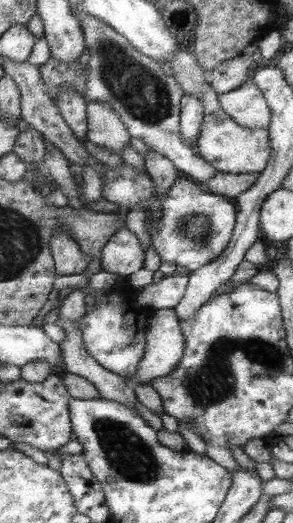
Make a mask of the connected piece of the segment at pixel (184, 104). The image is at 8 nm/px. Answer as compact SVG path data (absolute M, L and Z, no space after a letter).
M183 94L180 99L178 131L182 141L192 148L194 142L197 141L197 133L201 131L201 123L203 123L202 111L202 101L197 96Z

